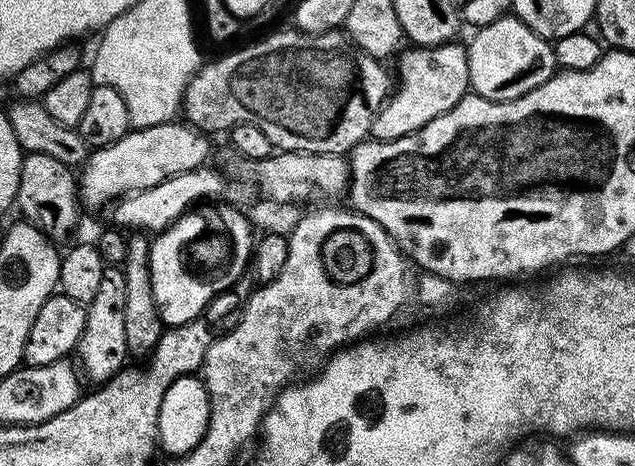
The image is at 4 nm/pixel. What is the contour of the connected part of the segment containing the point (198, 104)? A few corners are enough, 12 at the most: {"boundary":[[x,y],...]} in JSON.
{"boundary":[[342,31],[206,61],[181,112],[255,124],[284,152],[347,154],[393,80]]}

